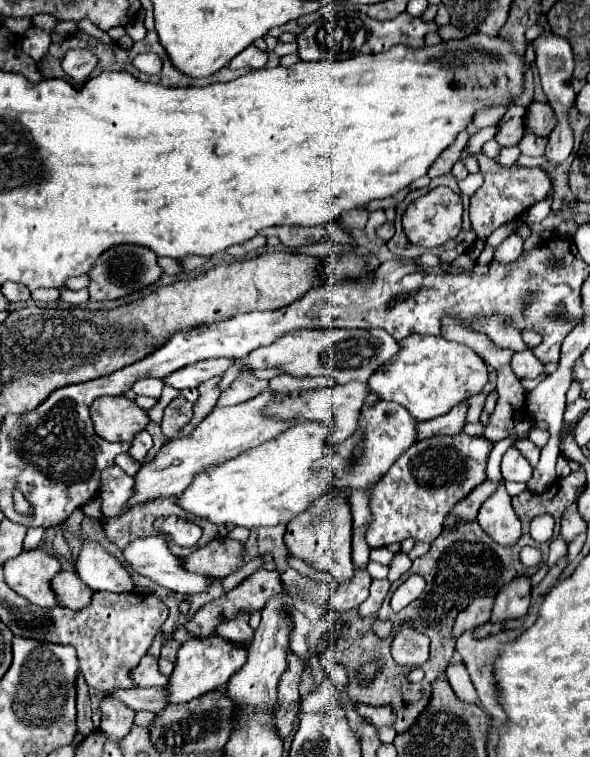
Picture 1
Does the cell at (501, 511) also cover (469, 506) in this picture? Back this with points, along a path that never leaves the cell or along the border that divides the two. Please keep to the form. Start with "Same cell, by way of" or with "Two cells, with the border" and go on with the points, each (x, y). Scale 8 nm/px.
Two cells, with the border (476, 520), (481, 505), (483, 505), (483, 503), (489, 497), (492, 497), (493, 493), (497, 491), (497, 489), (500, 486), (503, 485)

